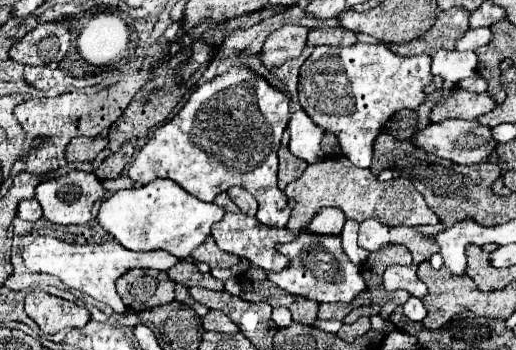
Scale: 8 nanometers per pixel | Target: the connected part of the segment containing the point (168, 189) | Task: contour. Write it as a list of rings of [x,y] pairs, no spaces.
[[[153,179],[143,187],[115,191],[101,203],[97,219],[101,227],[115,237],[115,241],[131,251],[165,249],[171,255],[185,259],[209,237],[211,225],[219,223],[223,215],[223,207],[217,203],[199,201],[171,179]]]

